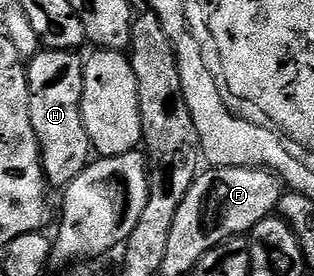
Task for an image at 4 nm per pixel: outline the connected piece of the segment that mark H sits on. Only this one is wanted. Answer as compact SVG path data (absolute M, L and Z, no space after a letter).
M43 48L26 63L29 86L29 122L33 122L33 134L39 143L39 156L43 160L43 173L48 178L60 180L63 186L71 183L86 170L93 159L89 134L85 134L85 122L81 118L81 94L83 93L83 61L78 51Z

